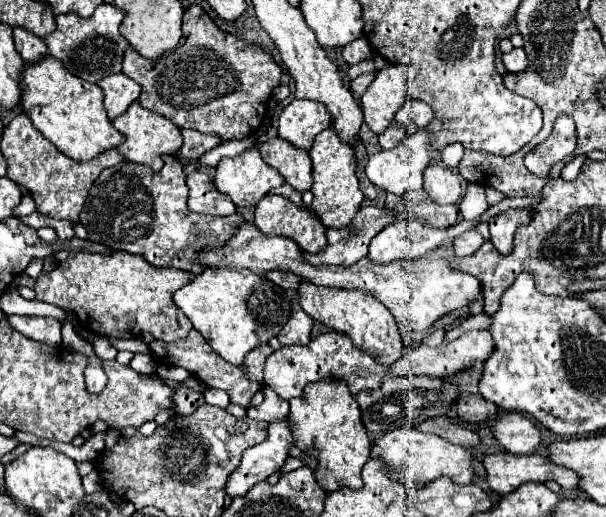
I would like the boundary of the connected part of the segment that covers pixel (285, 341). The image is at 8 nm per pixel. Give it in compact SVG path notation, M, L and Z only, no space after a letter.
M295 299L295 305L293 311L291 311L291 317L287 321L287 325L281 329L281 333L277 335L279 343L281 345L305 345L309 339L311 339L311 329L313 329L313 319L299 307L299 299Z

